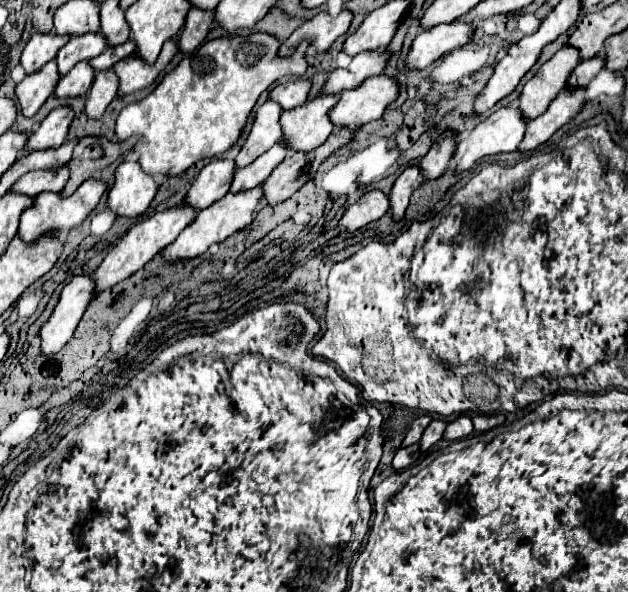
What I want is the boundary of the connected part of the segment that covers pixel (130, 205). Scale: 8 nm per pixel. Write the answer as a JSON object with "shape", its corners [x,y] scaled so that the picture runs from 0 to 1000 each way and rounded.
{"shape":[[[197,270],[185,284],[185,307],[172,324],[172,348],[201,368],[232,358],[252,324],[252,307],[229,294],[217,270]]]}

